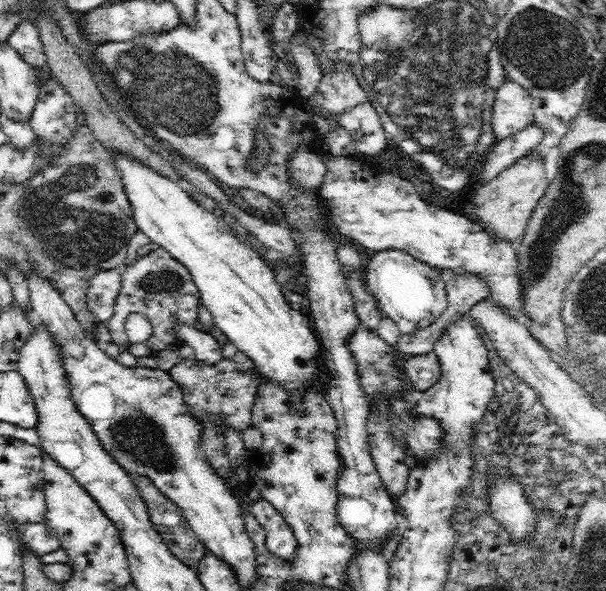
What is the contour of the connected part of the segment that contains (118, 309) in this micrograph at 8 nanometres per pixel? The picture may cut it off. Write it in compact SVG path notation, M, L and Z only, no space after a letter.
M159 247L147 255L137 256L126 267L121 268L121 288L116 298L113 314L105 323L112 335L112 341L118 347L128 345L125 332L125 321L129 313L143 313L153 327L152 336L148 339L146 356L154 357L157 352L169 346L181 347L184 341L174 329L174 321L194 326L198 321L198 303L201 297L198 286L192 280L190 270L174 259L167 249Z

